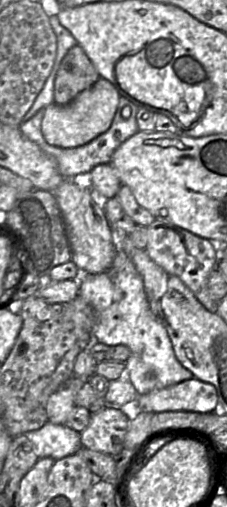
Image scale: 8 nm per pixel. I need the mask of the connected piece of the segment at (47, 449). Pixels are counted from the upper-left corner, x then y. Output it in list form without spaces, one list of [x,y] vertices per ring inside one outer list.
[[[47,421],[41,428],[24,435],[33,443],[38,458],[58,460],[75,454],[82,447],[80,433],[65,424]]]

